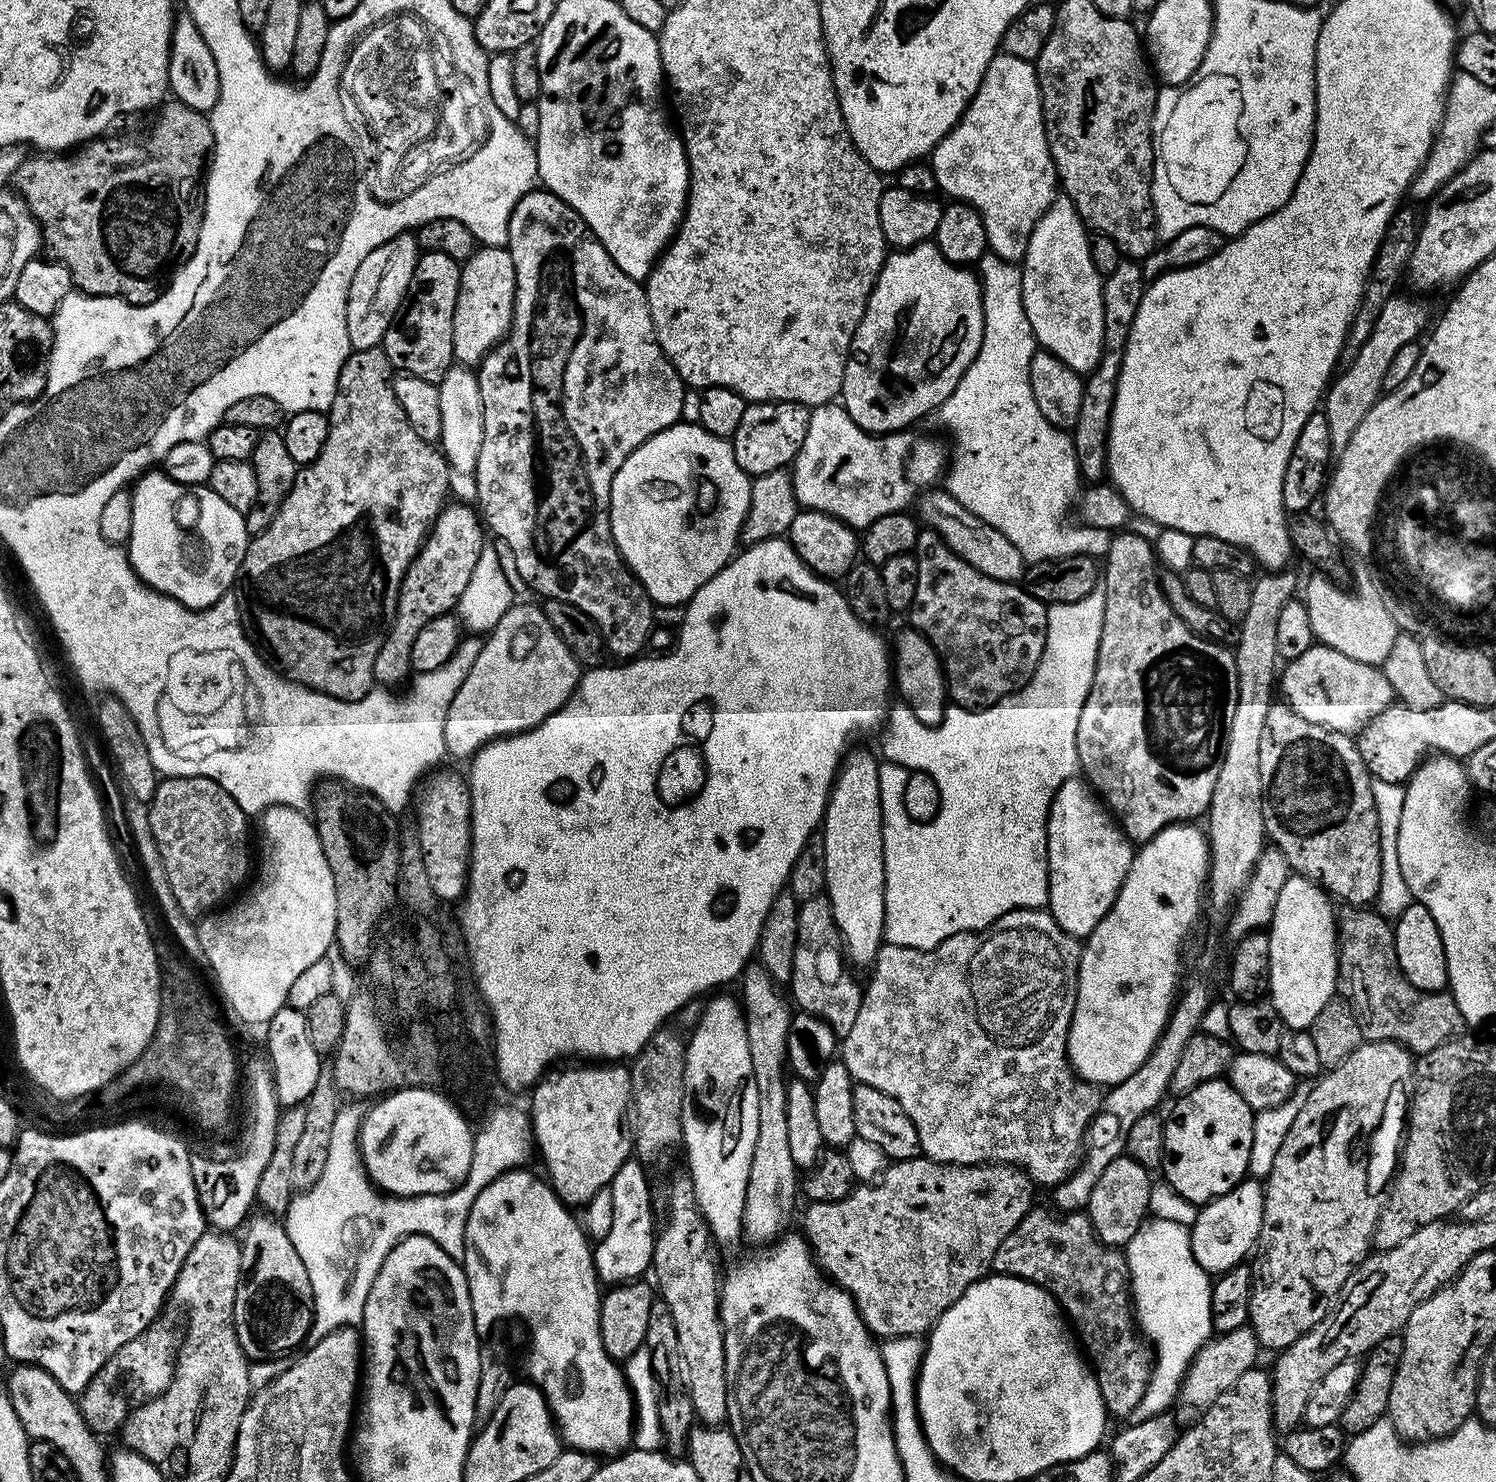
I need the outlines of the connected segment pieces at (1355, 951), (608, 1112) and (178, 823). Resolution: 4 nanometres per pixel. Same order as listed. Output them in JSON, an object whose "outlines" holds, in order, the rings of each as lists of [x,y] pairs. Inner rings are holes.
{"outlines":[[[[1348,906],[1338,920],[1338,955],[1336,986],[1339,995],[1352,1007],[1354,1018],[1365,1041],[1389,1040],[1401,1044],[1413,1054],[1423,1054],[1442,1046],[1447,1040],[1455,1040],[1465,1031],[1464,1015],[1458,1010],[1458,1002],[1451,991],[1423,992],[1414,987],[1402,974],[1396,953],[1396,934],[1389,917],[1364,906]]],[[[580,1062],[577,1065],[577,1068],[560,1066],[545,1071],[530,1092],[530,1117],[535,1147],[540,1147],[540,1156],[548,1167],[547,1179],[553,1190],[569,1206],[583,1206],[590,1198],[594,1198],[594,1194],[598,1194],[598,1190],[609,1187],[614,1174],[618,1174],[618,1170],[634,1152],[634,1132],[630,1127],[632,1091],[629,1069],[616,1062]]],[[[165,776],[160,782],[152,792],[152,800],[147,801],[150,830],[154,834],[154,842],[158,842],[158,854],[162,854],[162,864],[178,906],[191,918],[203,918],[217,911],[229,898],[235,897],[245,887],[249,879],[248,871],[251,868],[253,871],[254,860],[252,864],[252,856],[248,853],[250,816],[211,776]]]]}

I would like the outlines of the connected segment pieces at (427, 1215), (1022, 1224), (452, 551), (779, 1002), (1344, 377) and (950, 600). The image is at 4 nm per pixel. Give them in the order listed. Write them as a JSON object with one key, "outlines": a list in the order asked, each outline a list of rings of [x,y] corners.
{"outlines":[[[[348,1106],[341,1107],[338,1118],[334,1118],[334,1134],[330,1134],[330,1154],[326,1158],[326,1166],[322,1166],[318,1182],[293,1195],[286,1213],[288,1237],[290,1242],[294,1242],[294,1250],[298,1252],[298,1258],[302,1260],[302,1266],[310,1276],[314,1294],[316,1316],[312,1319],[312,1329],[308,1335],[308,1340],[312,1342],[326,1338],[339,1328],[363,1325],[370,1286],[374,1286],[374,1278],[382,1270],[386,1254],[394,1250],[399,1240],[408,1236],[429,1236],[432,1240],[442,1242],[450,1234],[448,1224],[452,1206],[447,1195],[435,1192],[429,1196],[394,1196],[381,1192],[368,1179],[358,1147],[361,1123],[362,1112]]],[[[1039,1206],[1029,1208],[1018,1222],[1018,1226],[1014,1226],[1014,1230],[1010,1230],[1006,1238],[1002,1238],[1002,1246],[998,1246],[992,1259],[991,1271],[1029,1280],[1031,1284],[1045,1288],[1055,1298],[1086,1353],[1087,1363],[1096,1374],[1105,1413],[1109,1417],[1131,1417],[1146,1394],[1146,1386],[1150,1382],[1154,1367],[1154,1352],[1138,1331],[1134,1319],[1125,1253],[1119,1247],[1103,1244],[1083,1211],[1063,1214],[1052,1212],[1047,1212]]],[[[452,503],[444,507],[440,517],[432,523],[432,530],[420,547],[420,553],[406,570],[396,603],[396,616],[378,650],[378,658],[374,658],[374,680],[377,685],[400,684],[410,676],[410,646],[414,646],[418,630],[434,618],[449,615],[462,598],[462,590],[466,590],[466,582],[470,582],[470,574],[474,574],[474,566],[478,566],[478,554],[486,546],[481,517],[477,509],[472,508]]],[[[759,962],[749,963],[748,967],[744,969],[742,975],[739,977],[738,985],[740,984],[740,996],[739,999],[742,1001],[742,1011],[744,1014],[744,1025],[746,1026],[746,1038],[748,1039],[748,1045],[750,1046],[750,1066],[752,1067],[752,1073],[754,1074],[754,1086],[758,1090],[758,1128],[757,1128],[757,1138],[754,1142],[754,1154],[752,1155],[752,1161],[750,1162],[750,1174],[748,1175],[748,1189],[746,1190],[746,1198],[744,1199],[744,1222],[742,1225],[742,1236],[746,1241],[753,1240],[754,1243],[760,1244],[759,1246],[767,1245],[769,1242],[775,1241],[777,1236],[781,1233],[780,1226],[784,1220],[784,1212],[780,1209],[780,1191],[783,1188],[788,1188],[797,1179],[796,1174],[798,1174],[798,1167],[796,1163],[790,1158],[790,1142],[786,1142],[786,1090],[788,1089],[788,1080],[786,1079],[786,1065],[788,1063],[788,1050],[786,1046],[786,1040],[788,1038],[788,1031],[790,1030],[790,1022],[792,1021],[794,1012],[790,1007],[789,1001],[786,999],[784,1001],[784,996],[782,993],[781,985],[777,984],[773,980],[772,976],[768,971],[763,968]]],[[[1393,294],[1382,306],[1382,314],[1378,314],[1378,322],[1372,324],[1372,332],[1366,338],[1362,347],[1355,349],[1352,365],[1341,371],[1339,375],[1331,381],[1326,395],[1322,400],[1322,419],[1330,422],[1330,442],[1333,453],[1339,454],[1345,450],[1350,438],[1357,430],[1358,424],[1362,422],[1371,407],[1374,407],[1377,400],[1382,395],[1386,370],[1390,366],[1390,361],[1394,359],[1394,354],[1402,350],[1411,340],[1417,339],[1429,327],[1428,308],[1415,295],[1400,296]]],[[[921,530],[916,539],[916,547],[914,555],[918,562],[918,590],[914,590],[914,602],[910,609],[912,615],[911,627],[917,632],[924,633],[928,641],[931,642],[933,648],[936,649],[941,661],[944,679],[946,681],[946,692],[950,697],[953,705],[961,708],[970,708],[979,710],[982,708],[989,708],[992,704],[997,704],[1000,700],[1004,699],[1000,686],[996,686],[998,682],[998,672],[1004,674],[1010,691],[1012,691],[1012,682],[1018,682],[1018,687],[1023,688],[1029,680],[1032,679],[1033,674],[1036,672],[1038,662],[1044,653],[1044,643],[1046,642],[1046,630],[1048,629],[1048,610],[1047,607],[1042,609],[1042,616],[1034,616],[1034,602],[1036,599],[1031,596],[1029,592],[1024,591],[1019,583],[1009,582],[1007,580],[995,580],[986,574],[982,574],[978,570],[974,570],[974,566],[970,566],[962,558],[958,558],[950,550],[950,546],[946,546],[946,542],[942,542],[940,535],[931,530]]]]}

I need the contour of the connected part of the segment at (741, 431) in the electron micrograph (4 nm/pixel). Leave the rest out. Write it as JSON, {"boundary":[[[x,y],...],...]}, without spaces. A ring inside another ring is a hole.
{"boundary":[[[789,400],[749,403],[742,414],[742,422],[738,422],[738,430],[730,437],[738,466],[742,466],[749,478],[788,468],[795,461],[798,450],[802,450],[802,442],[806,442],[809,415],[809,405]]]}

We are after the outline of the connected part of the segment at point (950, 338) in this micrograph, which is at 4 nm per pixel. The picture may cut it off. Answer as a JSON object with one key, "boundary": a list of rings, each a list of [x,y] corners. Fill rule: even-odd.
{"boundary":[[[924,241],[916,247],[899,249],[885,257],[883,270],[876,278],[876,284],[868,296],[867,306],[862,318],[854,330],[852,346],[848,353],[848,365],[844,367],[844,386],[842,389],[842,406],[850,414],[850,418],[863,432],[873,434],[887,434],[907,429],[908,424],[920,420],[924,415],[935,413],[941,404],[950,398],[952,391],[958,386],[962,374],[974,362],[976,352],[980,349],[982,334],[984,333],[984,301],[983,287],[969,267],[952,264],[931,241]]]}

